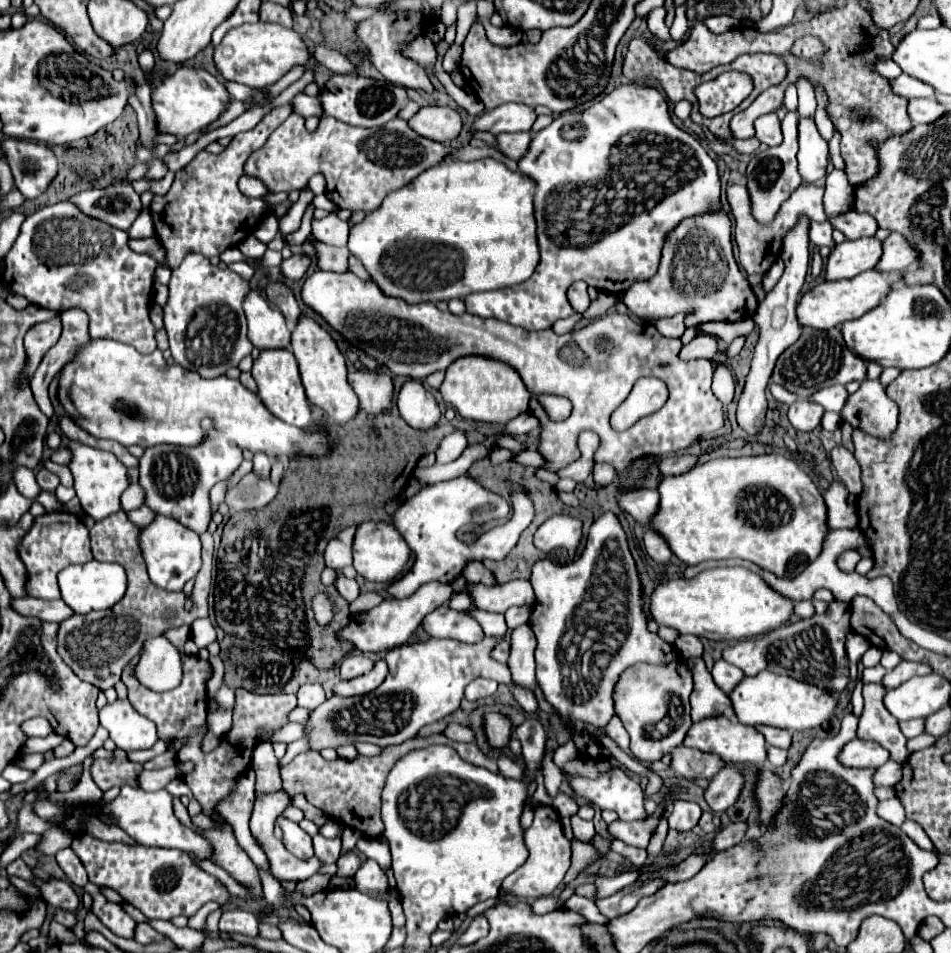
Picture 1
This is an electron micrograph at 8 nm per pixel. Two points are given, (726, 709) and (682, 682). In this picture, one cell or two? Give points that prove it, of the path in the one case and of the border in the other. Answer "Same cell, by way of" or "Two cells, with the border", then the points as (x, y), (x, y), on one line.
Two cells, with the border (682, 660), (683, 665), (692, 673), (693, 678), (693, 690), (689, 697), (693, 722)

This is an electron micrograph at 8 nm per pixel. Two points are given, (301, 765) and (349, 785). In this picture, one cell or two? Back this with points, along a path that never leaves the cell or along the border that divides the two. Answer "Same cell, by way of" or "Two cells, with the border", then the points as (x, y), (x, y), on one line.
Same cell, by way of (332, 781), (340, 779)

